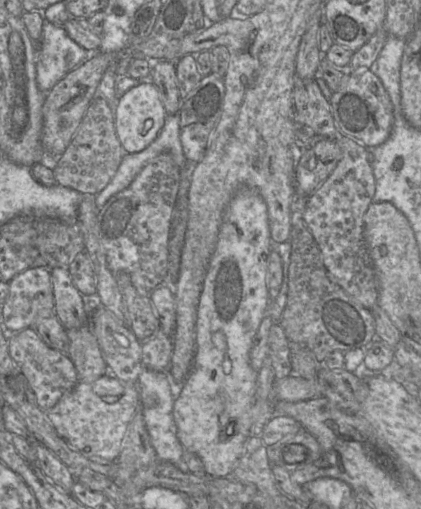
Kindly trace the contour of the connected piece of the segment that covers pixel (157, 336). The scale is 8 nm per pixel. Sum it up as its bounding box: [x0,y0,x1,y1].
[142,329,173,371]

